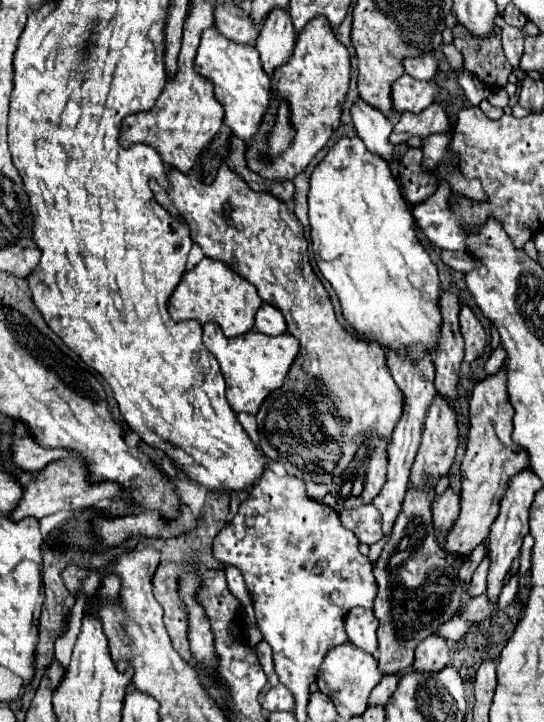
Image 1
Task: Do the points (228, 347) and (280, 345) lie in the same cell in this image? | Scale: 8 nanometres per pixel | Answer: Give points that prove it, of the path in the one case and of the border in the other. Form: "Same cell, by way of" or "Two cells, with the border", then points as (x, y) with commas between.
Same cell, by way of (255, 342)

